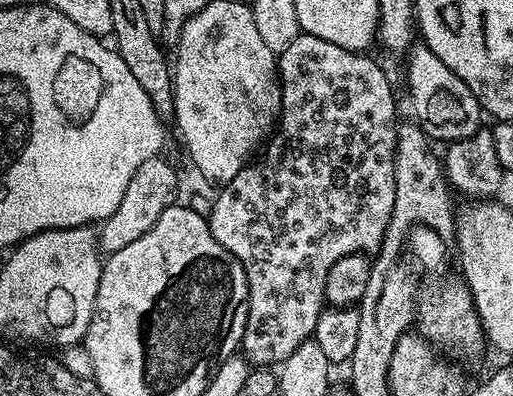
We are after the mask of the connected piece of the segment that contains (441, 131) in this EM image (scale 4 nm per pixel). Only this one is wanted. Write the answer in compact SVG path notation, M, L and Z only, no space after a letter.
M424 42L414 43L407 53L407 59L405 78L409 82L409 100L417 115L414 116L416 123L420 124L430 141L466 140L482 131L482 106L475 94L471 94L467 82L463 82L463 78L459 78L455 70L450 70Z

